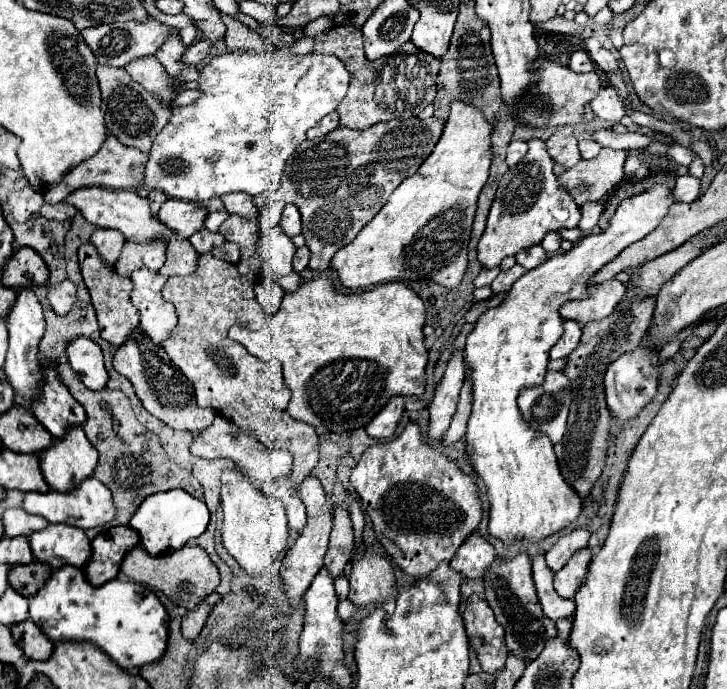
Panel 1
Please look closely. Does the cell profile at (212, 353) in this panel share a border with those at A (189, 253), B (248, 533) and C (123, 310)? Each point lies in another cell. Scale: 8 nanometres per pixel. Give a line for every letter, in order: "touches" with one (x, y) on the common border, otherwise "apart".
A: touches (188, 274)
B: touches (280, 501)
C: apart

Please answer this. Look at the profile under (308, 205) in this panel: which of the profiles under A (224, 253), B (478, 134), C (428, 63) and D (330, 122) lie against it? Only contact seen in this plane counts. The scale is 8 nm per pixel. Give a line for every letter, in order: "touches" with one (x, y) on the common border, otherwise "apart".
A: apart
B: touches (390, 194)
C: touches (377, 123)
D: touches (323, 135)

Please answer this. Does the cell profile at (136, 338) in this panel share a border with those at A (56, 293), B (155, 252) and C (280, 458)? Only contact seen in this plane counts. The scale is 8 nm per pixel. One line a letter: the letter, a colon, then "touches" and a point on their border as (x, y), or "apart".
A: apart
B: apart
C: touches (207, 427)

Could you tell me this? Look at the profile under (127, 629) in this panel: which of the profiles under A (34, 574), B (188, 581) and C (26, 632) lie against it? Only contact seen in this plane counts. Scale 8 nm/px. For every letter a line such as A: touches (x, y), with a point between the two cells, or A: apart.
A: touches (41, 587)
B: touches (141, 583)
C: touches (42, 631)

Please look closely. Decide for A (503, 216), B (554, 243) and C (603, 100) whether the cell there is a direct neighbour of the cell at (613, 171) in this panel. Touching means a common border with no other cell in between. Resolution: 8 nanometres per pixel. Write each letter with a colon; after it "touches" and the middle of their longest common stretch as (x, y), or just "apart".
A: touches (568, 191)
B: apart
C: apart

